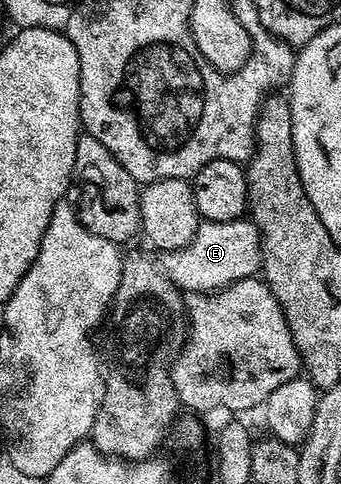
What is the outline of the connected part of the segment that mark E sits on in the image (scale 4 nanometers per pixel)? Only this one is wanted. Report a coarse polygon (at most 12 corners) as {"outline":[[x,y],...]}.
{"outline":[[246,217],[200,221],[166,251],[180,291],[224,290],[260,273],[259,230]]}

